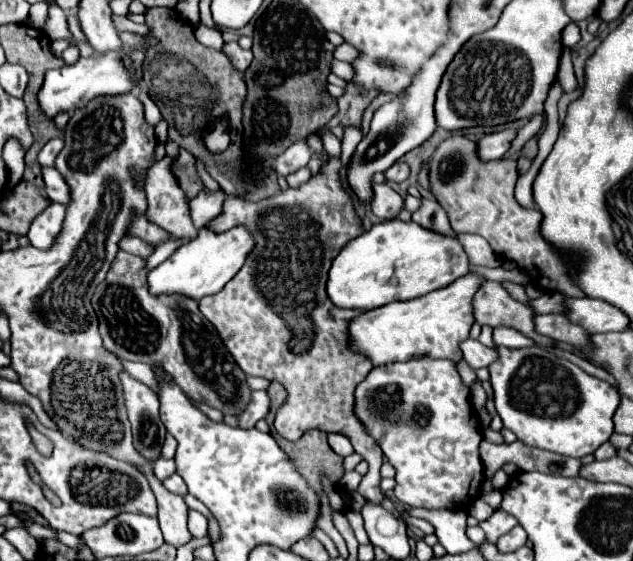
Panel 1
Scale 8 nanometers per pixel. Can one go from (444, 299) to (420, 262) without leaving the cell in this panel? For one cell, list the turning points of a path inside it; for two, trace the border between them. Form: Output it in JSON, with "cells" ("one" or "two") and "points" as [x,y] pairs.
{"cells":"two","points":[[398,301],[419,299],[421,296],[429,294],[429,292],[446,288],[449,284],[455,283],[455,280],[466,276],[470,270]]}

